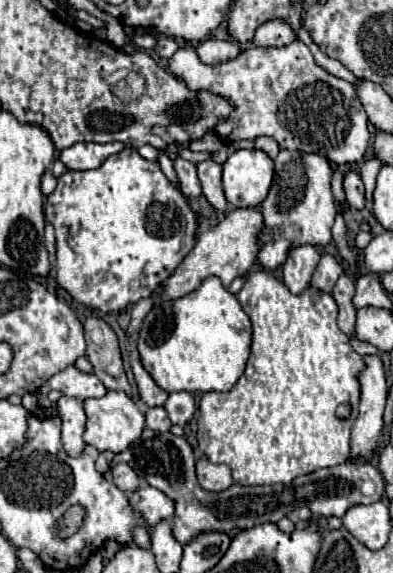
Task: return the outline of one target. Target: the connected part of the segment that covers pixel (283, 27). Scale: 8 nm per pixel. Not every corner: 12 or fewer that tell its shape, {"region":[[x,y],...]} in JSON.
{"region":[[286,20],[256,28],[254,46],[288,46],[296,32]]}

